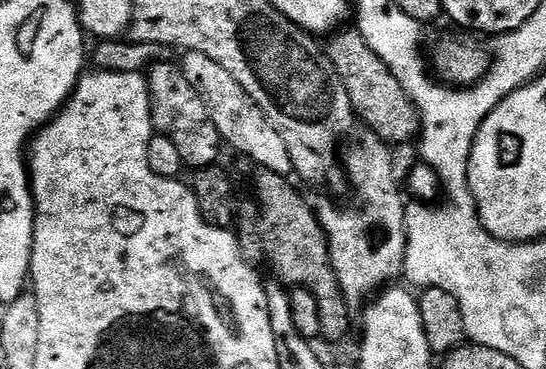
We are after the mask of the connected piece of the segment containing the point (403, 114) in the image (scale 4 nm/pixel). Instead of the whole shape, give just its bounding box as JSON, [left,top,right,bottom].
[324,29,420,144]

